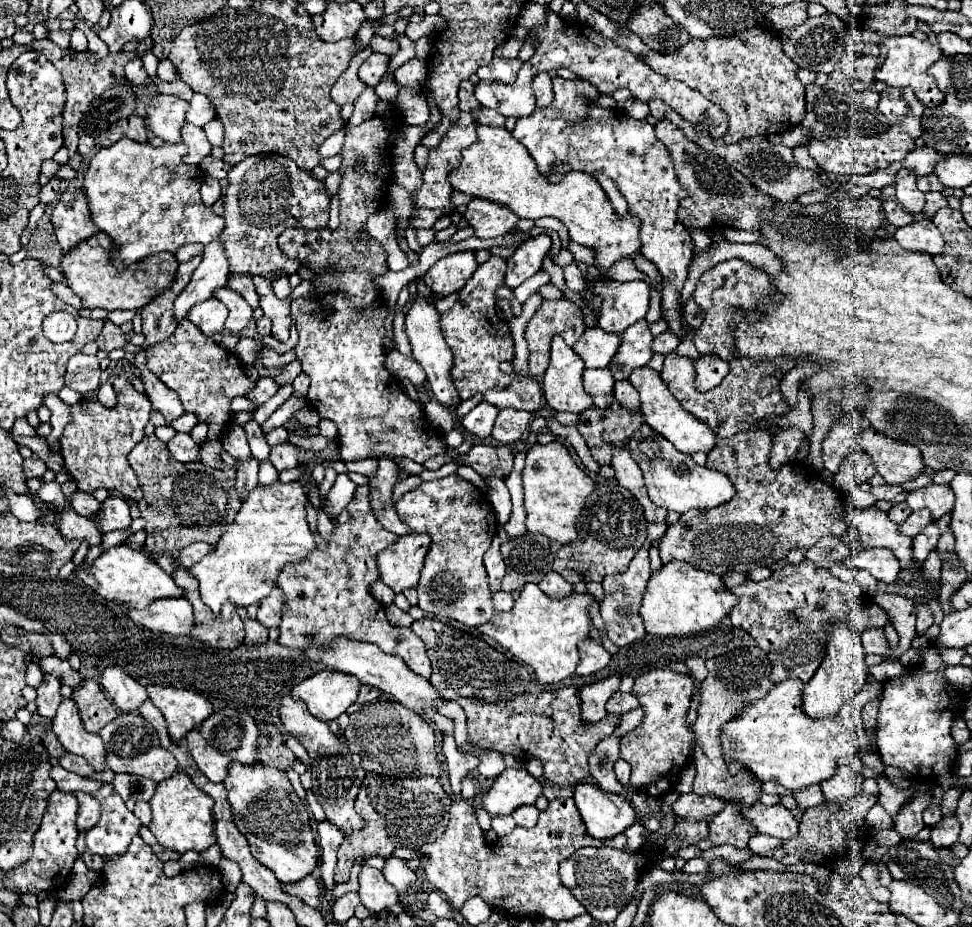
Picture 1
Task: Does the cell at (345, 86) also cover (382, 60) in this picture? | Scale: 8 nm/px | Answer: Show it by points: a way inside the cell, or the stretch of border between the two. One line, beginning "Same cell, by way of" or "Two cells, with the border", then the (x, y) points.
Two cells, with the border (367, 86), (366, 83), (361, 82), (358, 71), (363, 60), (366, 60), (373, 52)

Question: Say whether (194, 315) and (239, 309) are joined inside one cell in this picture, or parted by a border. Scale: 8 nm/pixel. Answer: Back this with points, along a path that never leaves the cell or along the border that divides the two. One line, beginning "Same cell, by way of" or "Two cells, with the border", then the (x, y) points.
Two cells, with the border (213, 296), (217, 297), (222, 303), (225, 303), (226, 307), (228, 307), (229, 309), (229, 315), (227, 321), (225, 322), (225, 329)

